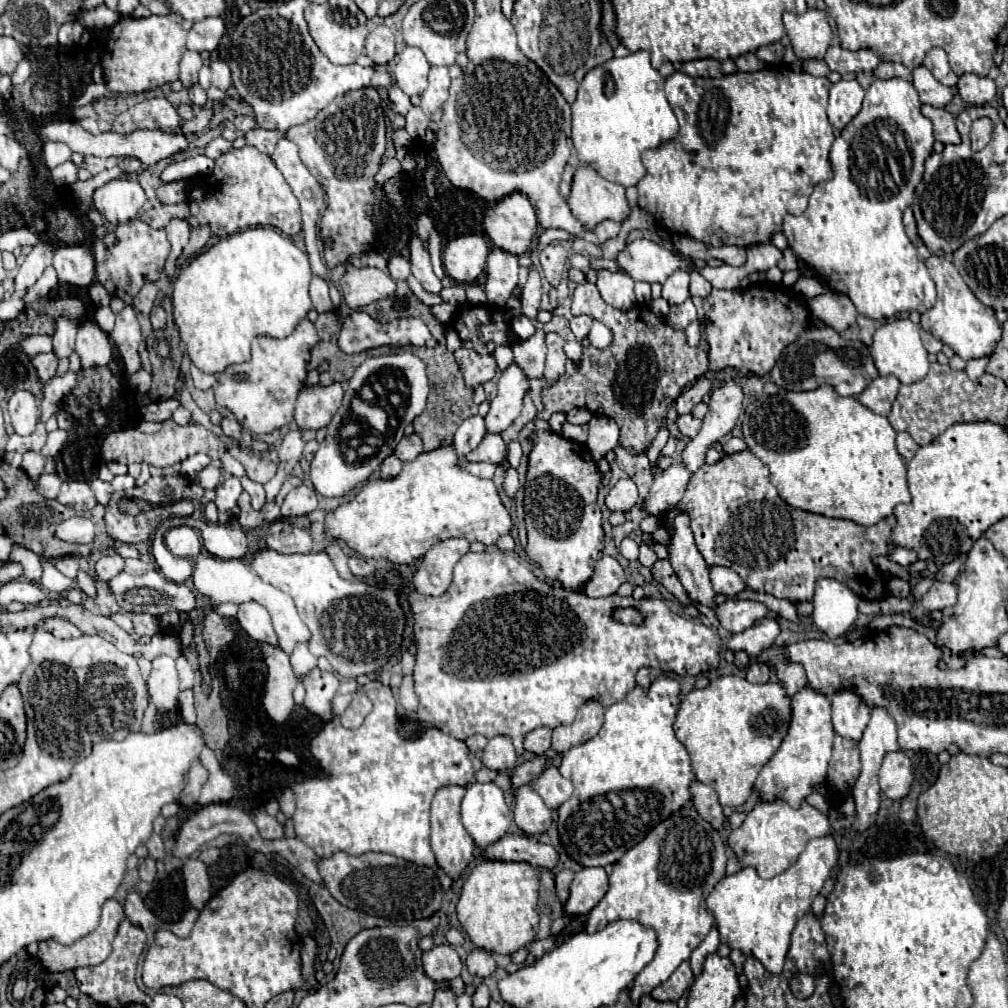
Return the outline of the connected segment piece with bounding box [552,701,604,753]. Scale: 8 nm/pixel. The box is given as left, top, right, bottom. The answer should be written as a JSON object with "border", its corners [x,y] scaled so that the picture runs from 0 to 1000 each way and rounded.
{"border":[[[583,695],[575,701],[567,719],[552,721],[548,729],[548,743],[552,747],[560,747],[569,739],[575,739],[587,733],[599,717],[599,701],[593,695]]]}

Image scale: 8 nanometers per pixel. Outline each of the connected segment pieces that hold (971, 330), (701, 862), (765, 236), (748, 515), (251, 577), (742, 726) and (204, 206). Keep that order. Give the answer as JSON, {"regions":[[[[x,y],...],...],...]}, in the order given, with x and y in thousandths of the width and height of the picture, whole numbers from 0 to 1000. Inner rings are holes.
{"regions":[[[[925,253],[919,257],[921,271],[929,281],[931,297],[929,297],[929,303],[925,307],[915,311],[913,322],[917,328],[925,330],[931,338],[944,344],[946,350],[958,358],[968,356],[968,354],[978,354],[986,348],[988,340],[992,338],[994,322],[988,318],[986,309],[968,297],[968,293],[954,279],[946,261],[940,257],[942,255],[931,255],[931,253]]],[[[681,799],[677,805],[649,820],[639,834],[629,838],[609,856],[605,882],[583,906],[581,926],[591,926],[613,912],[635,914],[635,918],[651,922],[651,949],[631,967],[631,973],[625,979],[629,997],[633,997],[637,987],[643,987],[649,979],[659,975],[706,922],[708,910],[700,904],[698,896],[710,876],[718,870],[720,854],[720,840],[714,826],[708,824],[687,799]]],[[[780,64],[776,66],[760,66],[756,70],[748,70],[748,72],[736,72],[730,70],[726,74],[716,74],[714,78],[687,78],[681,72],[667,72],[665,76],[661,76],[661,98],[675,122],[675,130],[669,138],[659,140],[655,146],[651,148],[641,148],[637,152],[637,162],[641,166],[641,174],[633,180],[633,191],[635,191],[635,199],[637,205],[649,213],[649,217],[659,223],[665,229],[671,229],[675,233],[683,233],[690,239],[702,241],[706,245],[718,245],[718,243],[732,243],[732,245],[742,245],[742,243],[750,243],[750,241],[764,241],[766,231],[776,227],[776,217],[780,211],[788,211],[794,213],[798,211],[798,207],[802,205],[802,195],[806,191],[806,188],[813,182],[813,180],[821,180],[825,176],[825,166],[821,160],[821,152],[823,152],[823,144],[827,142],[831,128],[823,124],[819,112],[819,104],[821,104],[821,90],[823,90],[823,80],[819,76],[806,76],[804,72],[798,70],[788,70]]],[[[742,445],[720,451],[710,461],[694,463],[687,471],[679,495],[657,511],[663,525],[667,525],[665,517],[673,507],[685,511],[688,535],[698,557],[730,566],[748,586],[758,586],[758,574],[762,572],[768,592],[786,598],[806,596],[810,576],[823,572],[843,582],[857,596],[873,596],[883,590],[881,576],[865,555],[887,547],[885,525],[889,513],[883,511],[865,523],[855,523],[847,517],[782,503],[764,479],[762,463]]],[[[173,523],[165,529],[165,541],[167,545],[173,549],[173,551],[179,551],[179,553],[188,553],[192,557],[192,570],[190,570],[190,576],[192,576],[192,582],[196,588],[204,590],[210,594],[212,600],[220,600],[220,598],[242,598],[242,596],[254,596],[258,600],[262,600],[266,604],[266,608],[270,610],[270,618],[272,618],[272,626],[276,630],[276,640],[282,648],[290,648],[292,640],[298,638],[298,636],[306,636],[308,634],[308,626],[306,622],[300,618],[300,614],[296,612],[294,608],[294,602],[292,602],[292,596],[290,592],[286,592],[284,588],[280,588],[278,584],[266,580],[264,576],[260,576],[248,561],[242,561],[238,555],[216,555],[216,553],[210,553],[206,551],[204,547],[200,547],[198,543],[198,537],[195,533],[195,527],[192,527],[190,523]],[[177,531],[194,531],[194,535],[183,535],[177,539]]],[[[724,670],[708,674],[700,684],[687,684],[683,689],[679,689],[669,717],[669,725],[685,747],[690,773],[710,783],[714,799],[734,801],[744,791],[754,763],[772,745],[778,729],[782,727],[784,711],[786,711],[784,691],[778,688],[778,682],[774,678],[762,676],[756,680],[748,680],[742,678],[738,672]]],[[[250,144],[218,154],[208,178],[192,184],[192,188],[188,189],[187,205],[188,213],[185,215],[185,219],[190,225],[194,225],[196,221],[208,223],[208,229],[214,235],[226,235],[234,229],[254,223],[268,223],[290,235],[298,231],[300,223],[298,203],[288,184],[282,180],[272,160]]]]}

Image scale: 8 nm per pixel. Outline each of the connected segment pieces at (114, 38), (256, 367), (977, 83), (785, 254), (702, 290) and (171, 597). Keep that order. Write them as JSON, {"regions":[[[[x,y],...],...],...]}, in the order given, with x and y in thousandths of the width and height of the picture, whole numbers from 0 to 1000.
{"regions":[[[[149,15],[145,19],[135,17],[123,17],[119,19],[111,31],[109,31],[109,61],[105,63],[103,80],[111,92],[139,92],[145,88],[153,88],[165,82],[171,82],[177,78],[177,63],[185,51],[185,31],[181,29],[181,17],[179,15]]],[[[300,316],[294,328],[282,336],[254,334],[250,338],[250,356],[244,360],[228,362],[216,372],[212,384],[214,400],[232,410],[236,420],[248,430],[262,432],[286,422],[292,416],[294,394],[304,382],[304,360],[308,356],[308,346],[317,338],[312,320]]],[[[958,72],[958,74],[952,74],[950,92],[960,104],[978,104],[986,98],[988,84],[980,76],[970,76],[970,74]]],[[[784,245],[776,249],[776,257],[772,259],[772,265],[774,265],[776,269],[784,269],[784,267],[790,267],[790,265],[792,265],[792,255],[784,249]]],[[[687,269],[685,271],[685,293],[688,295],[700,295],[702,291],[706,289],[706,283],[692,271],[692,269]]],[[[149,564],[143,570],[129,570],[129,568],[121,566],[109,576],[109,582],[111,582],[111,588],[113,588],[117,600],[123,606],[131,606],[131,608],[149,608],[153,612],[159,612],[159,610],[169,608],[169,606],[187,608],[194,602],[192,584],[187,584],[183,578],[167,576],[155,564]]]]}

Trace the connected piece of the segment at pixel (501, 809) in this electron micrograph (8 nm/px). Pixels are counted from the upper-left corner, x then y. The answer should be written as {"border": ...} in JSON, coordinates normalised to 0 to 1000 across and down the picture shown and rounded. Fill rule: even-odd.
{"border":[[[492,777],[462,779],[458,816],[476,844],[500,830],[508,816],[508,805],[500,795],[498,783]]]}

